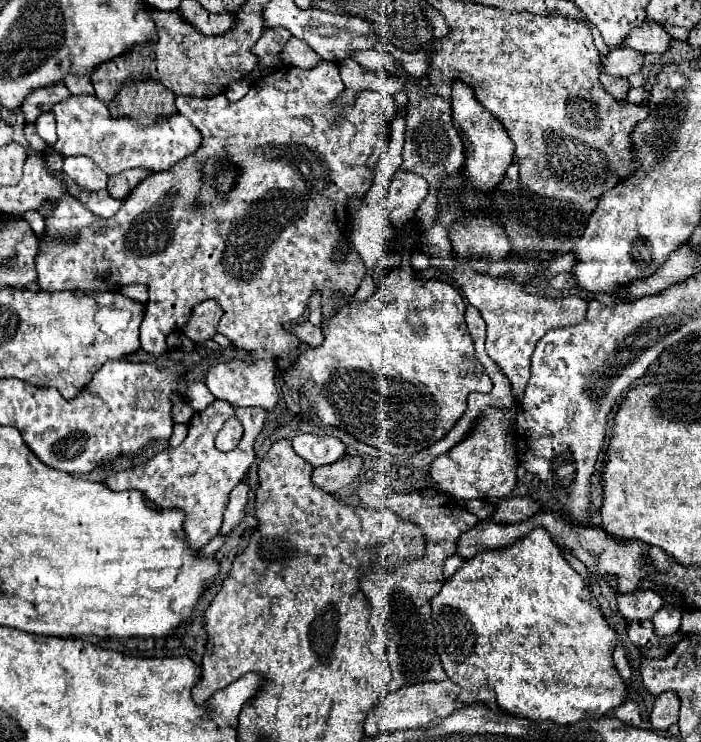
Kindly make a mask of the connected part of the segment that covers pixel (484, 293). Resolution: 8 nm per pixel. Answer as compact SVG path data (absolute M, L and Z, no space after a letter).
M432 258L430 266L452 278L462 288L466 302L470 302L480 310L482 318L486 320L486 332L488 332L486 352L510 380L516 402L522 402L524 398L524 390L530 378L530 356L536 348L536 342L552 328L574 326L584 322L586 318L586 300L576 294L566 294L560 298L544 294L528 294L524 286L514 282L512 278L492 278L486 274L478 274L468 266L462 266L462 262L456 262L456 258L452 260Z

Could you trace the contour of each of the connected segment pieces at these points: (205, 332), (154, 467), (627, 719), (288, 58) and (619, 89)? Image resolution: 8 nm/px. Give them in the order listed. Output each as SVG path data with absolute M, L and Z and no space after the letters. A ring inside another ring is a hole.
M204 300L192 308L192 314L184 326L184 334L196 344L204 344L216 334L216 322L220 320L220 306L214 300Z
M214 400L204 412L194 414L188 426L188 436L178 448L166 448L144 466L136 466L132 470L110 476L106 480L106 486L112 490L136 488L160 508L186 510L184 530L188 534L188 542L192 542L192 548L202 548L220 532L228 494L240 480L244 480L250 464L254 462L254 442L264 428L266 416L268 412L264 408L236 408L228 402ZM228 418L240 420L244 436L234 450L222 452L214 446L214 440Z
M626 699L619 707L612 711L613 716L620 720L624 720L624 723L628 726L638 726L640 724L640 714L638 714L638 704L632 702L632 700Z
M294 36L288 40L278 56L286 66L296 66L304 70L310 70L322 62L320 56L306 42Z
M600 74L600 84L616 100L626 100L626 92L630 90L630 84L628 84L626 78L616 78L616 76L610 76L610 74Z

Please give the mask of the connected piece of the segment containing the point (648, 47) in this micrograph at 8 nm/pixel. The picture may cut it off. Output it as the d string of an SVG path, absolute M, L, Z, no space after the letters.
M644 20L640 26L636 26L634 30L630 30L630 34L622 40L620 46L628 46L634 48L642 54L650 52L650 54L664 54L668 48L670 36L664 28L660 28L656 22L652 20Z

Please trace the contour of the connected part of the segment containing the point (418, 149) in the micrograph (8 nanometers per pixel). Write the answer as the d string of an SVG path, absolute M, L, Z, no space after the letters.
M406 78L404 92L410 98L408 116L406 116L406 144L402 150L402 170L420 174L430 184L430 196L426 200L434 200L436 186L440 178L446 178L448 174L460 170L464 166L464 140L458 132L458 128L452 122L452 106L450 100L430 94L428 86L422 86L416 78Z

